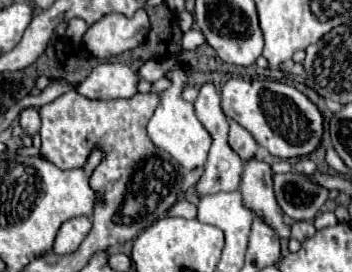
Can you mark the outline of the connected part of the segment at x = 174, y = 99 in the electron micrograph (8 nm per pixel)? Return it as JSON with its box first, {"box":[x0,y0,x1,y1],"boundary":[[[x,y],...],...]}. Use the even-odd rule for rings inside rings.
{"box":[147,69,211,169],"boundary":[[[169,69],[165,73],[165,77],[171,81],[171,85],[159,95],[159,105],[155,109],[155,115],[151,117],[151,121],[147,123],[147,133],[151,137],[151,141],[167,151],[171,157],[175,157],[185,169],[195,169],[201,167],[207,161],[207,151],[211,147],[211,135],[207,135],[205,127],[199,123],[199,119],[195,117],[193,111],[193,103],[185,101],[181,97],[181,91],[185,89],[185,85],[189,83],[187,73],[183,69]]]}

